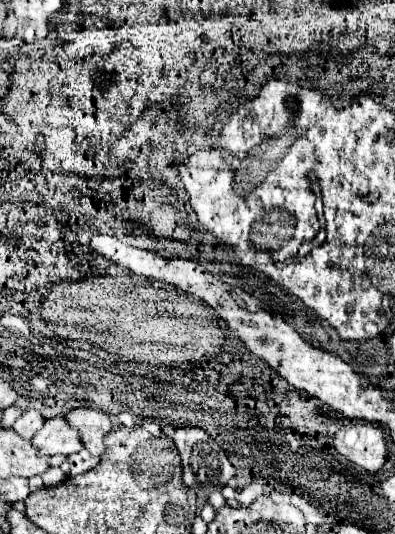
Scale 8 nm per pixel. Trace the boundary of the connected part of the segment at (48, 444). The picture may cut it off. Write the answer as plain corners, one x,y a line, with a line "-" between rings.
62,416
46,420
42,430
38,430
34,434
32,446
36,446
42,456
56,456
56,454
70,456
70,454
82,450
78,432
72,432
72,428
68,428
68,424

